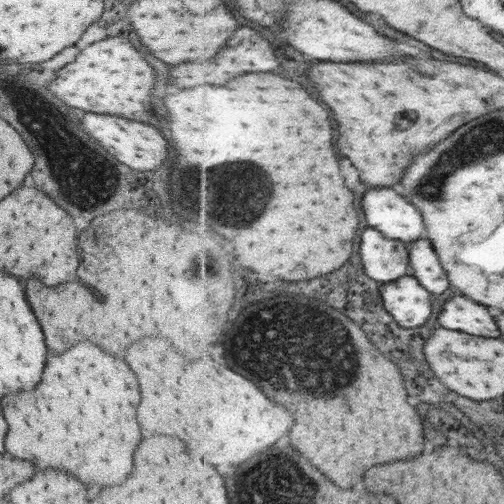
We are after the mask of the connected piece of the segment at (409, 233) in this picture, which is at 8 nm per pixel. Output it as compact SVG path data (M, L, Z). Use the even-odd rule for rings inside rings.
M374 188L364 198L366 220L388 238L413 243L426 234L424 214L392 188Z

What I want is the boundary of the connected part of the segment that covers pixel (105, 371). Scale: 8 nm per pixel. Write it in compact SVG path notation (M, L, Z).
M82 342L62 356L48 360L44 368L44 382L32 392L24 392L18 398L2 398L2 410L10 426L6 436L6 452L14 458L32 462L38 470L58 468L76 476L82 484L112 486L122 484L134 468L134 450L142 438L136 422L136 408L140 404L140 388L136 374L120 358L108 356L92 342Z

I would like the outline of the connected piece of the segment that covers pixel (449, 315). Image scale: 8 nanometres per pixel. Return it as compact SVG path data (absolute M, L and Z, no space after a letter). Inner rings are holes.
M458 296L452 298L452 302L446 302L444 312L440 314L440 326L450 328L450 330L462 330L462 332L472 332L476 336L486 336L486 338L500 338L500 326L496 318L492 316L490 308L466 298Z

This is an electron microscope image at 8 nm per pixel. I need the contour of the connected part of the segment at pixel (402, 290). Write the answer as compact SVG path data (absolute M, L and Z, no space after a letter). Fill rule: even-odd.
M414 274L384 284L383 295L384 304L402 326L420 328L434 314L434 294L428 292Z

